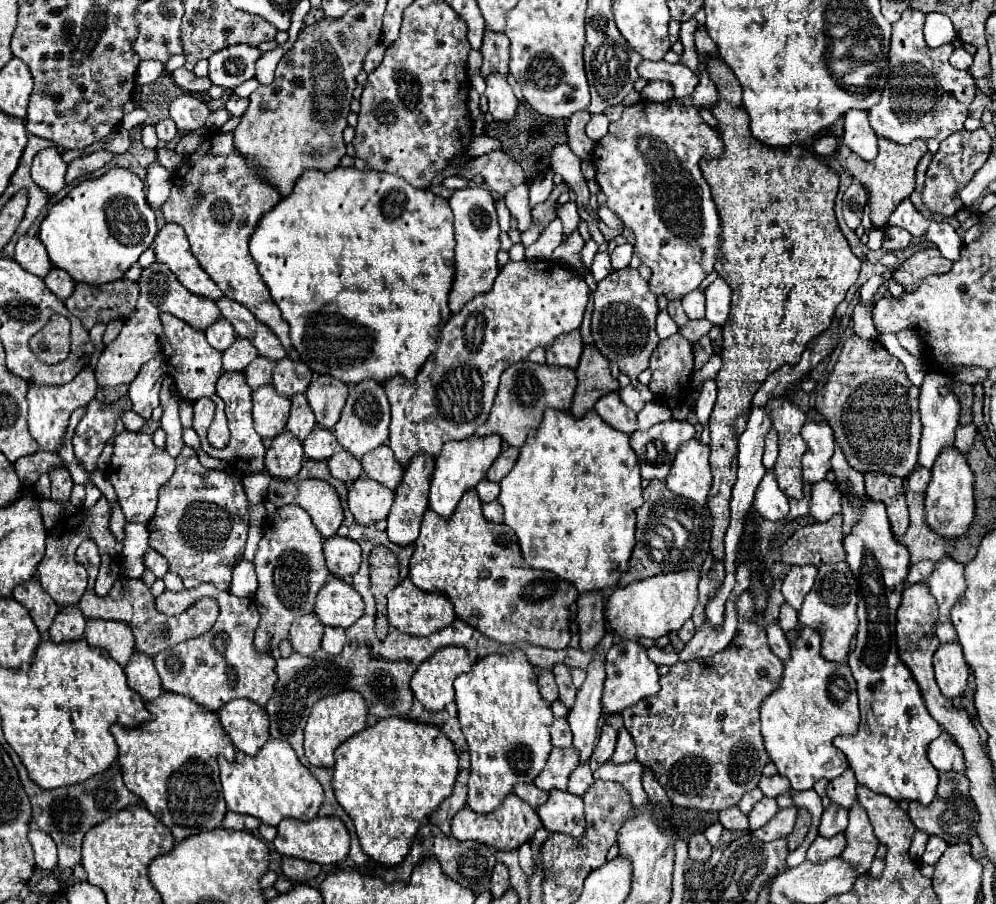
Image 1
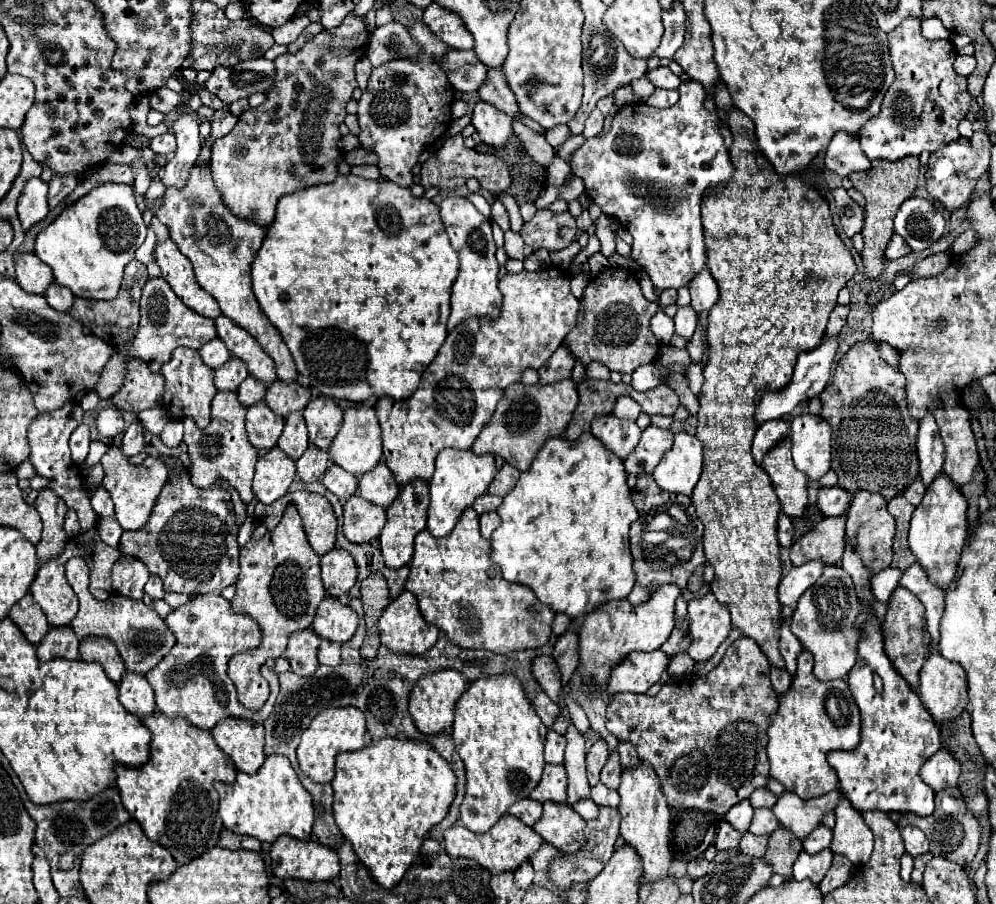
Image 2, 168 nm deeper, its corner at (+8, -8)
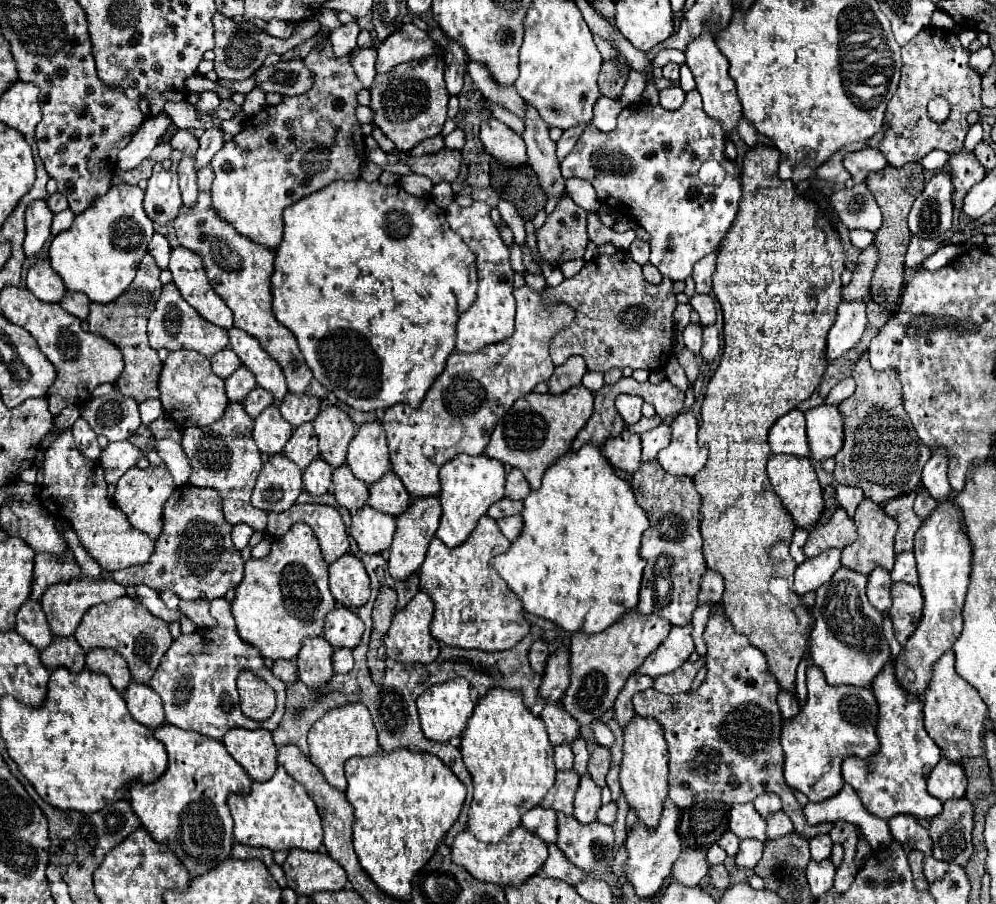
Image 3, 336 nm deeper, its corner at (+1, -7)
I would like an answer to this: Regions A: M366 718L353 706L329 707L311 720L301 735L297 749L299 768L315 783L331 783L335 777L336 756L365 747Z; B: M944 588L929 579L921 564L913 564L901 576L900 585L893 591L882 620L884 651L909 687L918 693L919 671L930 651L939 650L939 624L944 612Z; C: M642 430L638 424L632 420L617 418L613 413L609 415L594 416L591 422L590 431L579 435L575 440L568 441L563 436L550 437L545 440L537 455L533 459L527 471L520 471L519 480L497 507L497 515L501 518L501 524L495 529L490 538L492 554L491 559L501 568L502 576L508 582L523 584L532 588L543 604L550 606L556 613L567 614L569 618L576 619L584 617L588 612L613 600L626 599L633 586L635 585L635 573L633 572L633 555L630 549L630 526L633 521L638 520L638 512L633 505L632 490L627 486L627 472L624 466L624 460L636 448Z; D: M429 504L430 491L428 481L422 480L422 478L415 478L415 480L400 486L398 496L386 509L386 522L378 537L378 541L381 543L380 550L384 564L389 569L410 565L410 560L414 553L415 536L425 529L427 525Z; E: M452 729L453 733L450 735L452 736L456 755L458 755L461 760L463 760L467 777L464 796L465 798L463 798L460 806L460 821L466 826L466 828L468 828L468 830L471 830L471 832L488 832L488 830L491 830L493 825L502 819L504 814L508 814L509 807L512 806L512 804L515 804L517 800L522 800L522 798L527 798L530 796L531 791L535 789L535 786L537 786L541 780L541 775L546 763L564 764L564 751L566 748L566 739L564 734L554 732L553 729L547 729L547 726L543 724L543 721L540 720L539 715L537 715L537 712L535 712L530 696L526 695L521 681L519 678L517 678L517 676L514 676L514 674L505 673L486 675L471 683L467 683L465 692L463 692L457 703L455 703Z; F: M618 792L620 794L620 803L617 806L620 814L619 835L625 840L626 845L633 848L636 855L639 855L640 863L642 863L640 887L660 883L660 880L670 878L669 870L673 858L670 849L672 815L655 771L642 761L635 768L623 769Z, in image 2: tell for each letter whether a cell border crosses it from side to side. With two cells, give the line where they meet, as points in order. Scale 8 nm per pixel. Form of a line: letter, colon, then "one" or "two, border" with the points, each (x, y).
A: one
B: two, border (900, 586), (906, 587), (924, 608), (925, 627), (929, 636), (929, 648), (931, 650)
C: two, border (590, 430), (607, 447), (623, 461)
D: one
E: two, border (548, 729), (543, 744), (543, 759), (545, 763)
F: one

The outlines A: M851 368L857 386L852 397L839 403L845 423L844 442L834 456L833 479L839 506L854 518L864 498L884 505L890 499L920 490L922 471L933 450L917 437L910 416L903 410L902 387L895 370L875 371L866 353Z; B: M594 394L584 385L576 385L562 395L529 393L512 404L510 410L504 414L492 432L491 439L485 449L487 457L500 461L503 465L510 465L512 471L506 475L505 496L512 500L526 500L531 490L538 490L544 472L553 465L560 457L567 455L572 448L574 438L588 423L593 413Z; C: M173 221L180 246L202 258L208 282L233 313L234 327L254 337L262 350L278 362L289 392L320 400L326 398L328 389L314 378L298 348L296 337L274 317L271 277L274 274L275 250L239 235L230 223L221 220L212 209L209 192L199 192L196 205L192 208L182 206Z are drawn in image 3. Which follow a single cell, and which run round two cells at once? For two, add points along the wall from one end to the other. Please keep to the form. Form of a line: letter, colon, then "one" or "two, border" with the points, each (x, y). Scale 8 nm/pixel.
A: two, border (836, 484), (857, 486), (865, 497)
B: two, border (512, 468), (517, 468), (523, 474), (531, 489)
C: one

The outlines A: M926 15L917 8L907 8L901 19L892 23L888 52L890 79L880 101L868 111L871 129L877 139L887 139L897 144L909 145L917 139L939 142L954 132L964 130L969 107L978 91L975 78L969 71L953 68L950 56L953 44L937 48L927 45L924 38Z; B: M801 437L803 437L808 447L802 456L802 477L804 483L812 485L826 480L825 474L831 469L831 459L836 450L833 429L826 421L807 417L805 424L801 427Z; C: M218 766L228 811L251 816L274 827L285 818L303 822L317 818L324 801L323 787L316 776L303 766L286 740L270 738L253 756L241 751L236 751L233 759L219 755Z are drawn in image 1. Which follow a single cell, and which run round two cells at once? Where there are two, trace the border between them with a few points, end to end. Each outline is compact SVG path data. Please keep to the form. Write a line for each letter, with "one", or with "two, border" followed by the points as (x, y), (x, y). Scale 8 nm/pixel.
A: one
B: one
C: one

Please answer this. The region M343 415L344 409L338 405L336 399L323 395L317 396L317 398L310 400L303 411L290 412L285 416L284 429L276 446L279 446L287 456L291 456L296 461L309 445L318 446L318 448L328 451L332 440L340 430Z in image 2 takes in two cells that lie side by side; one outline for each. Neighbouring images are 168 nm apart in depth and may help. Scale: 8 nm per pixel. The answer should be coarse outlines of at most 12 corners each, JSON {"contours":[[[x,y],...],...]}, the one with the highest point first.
{"contours":[[[320,395],[302,413],[310,445],[328,451],[344,409]],[[302,411],[290,412],[276,446],[297,461],[310,445]]]}

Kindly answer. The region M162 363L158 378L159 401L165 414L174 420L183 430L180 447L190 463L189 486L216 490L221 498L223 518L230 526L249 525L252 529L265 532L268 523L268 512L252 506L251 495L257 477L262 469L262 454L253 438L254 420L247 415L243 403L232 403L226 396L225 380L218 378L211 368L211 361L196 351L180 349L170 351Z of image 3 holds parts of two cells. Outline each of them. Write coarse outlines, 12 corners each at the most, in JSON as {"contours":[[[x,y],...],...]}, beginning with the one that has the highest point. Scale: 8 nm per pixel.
{"contours":[[[196,351],[169,353],[158,378],[182,430],[217,423],[225,380]],[[243,403],[183,430],[189,486],[216,490],[230,526],[265,532],[262,469]]]}

